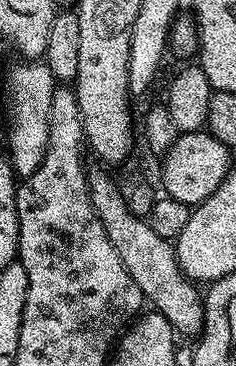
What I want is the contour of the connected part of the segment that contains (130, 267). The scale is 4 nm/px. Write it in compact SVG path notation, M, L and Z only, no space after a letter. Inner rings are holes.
M103 170L86 171L87 188L91 195L91 206L101 220L113 248L117 248L117 256L121 256L121 264L133 276L137 288L141 288L144 299L153 310L168 320L176 335L198 339L203 332L203 300L200 287L183 275L179 261L175 258L172 239L157 236L150 221L138 218L130 211L128 199L124 191L115 187L115 182Z

